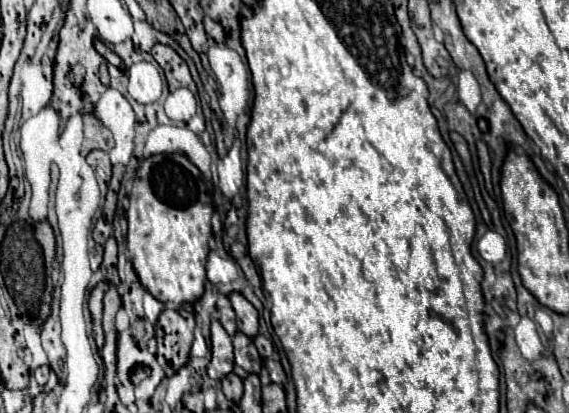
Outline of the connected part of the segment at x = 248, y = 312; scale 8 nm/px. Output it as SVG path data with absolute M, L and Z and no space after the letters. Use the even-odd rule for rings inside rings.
M231 293L229 297L235 313L237 313L237 327L243 335L247 335L249 339L259 335L259 315L257 309L239 293Z

